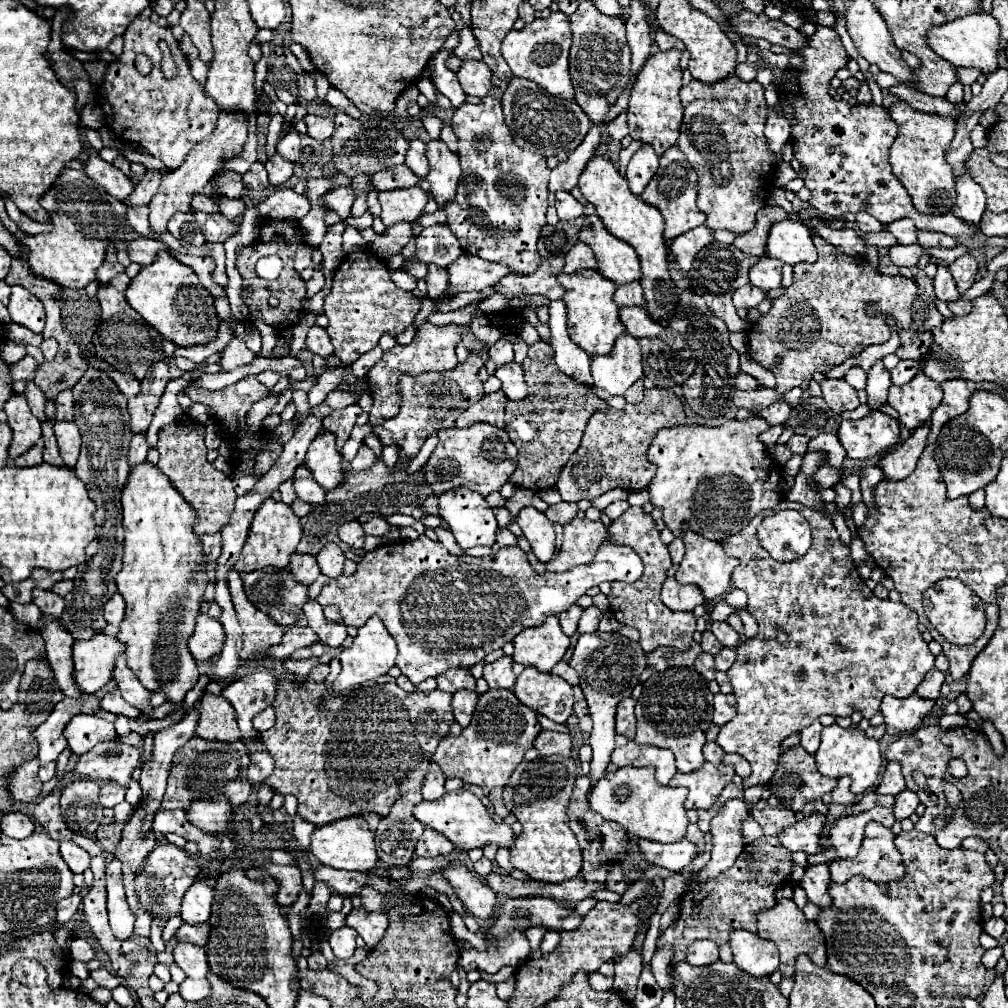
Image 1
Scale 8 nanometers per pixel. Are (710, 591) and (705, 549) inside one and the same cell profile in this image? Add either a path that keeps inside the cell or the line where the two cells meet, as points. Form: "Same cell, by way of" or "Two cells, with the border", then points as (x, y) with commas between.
Same cell, by way of (712, 570)

